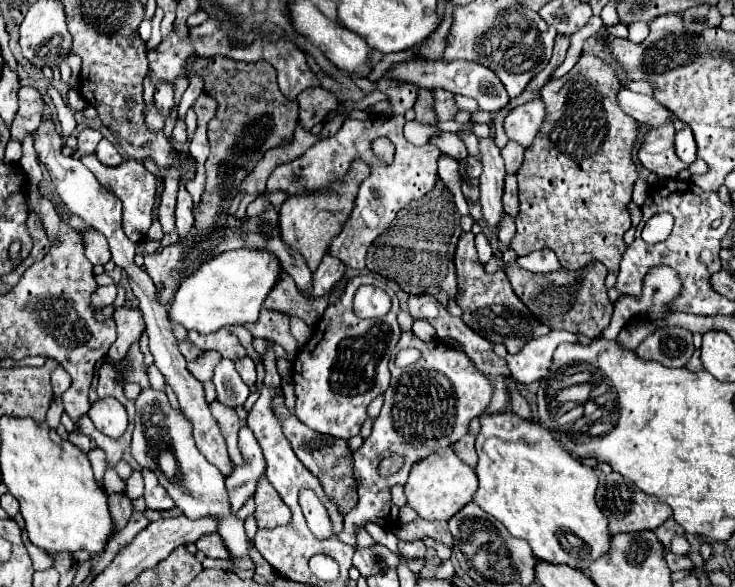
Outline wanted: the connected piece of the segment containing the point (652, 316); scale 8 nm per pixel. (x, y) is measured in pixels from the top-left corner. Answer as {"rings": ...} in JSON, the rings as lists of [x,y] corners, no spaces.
{"rings":[[[660,265],[660,267],[652,267],[644,281],[642,281],[642,293],[640,295],[622,295],[616,303],[614,303],[614,315],[612,315],[612,323],[604,329],[604,337],[606,339],[616,339],[620,329],[624,325],[628,325],[632,319],[644,319],[644,321],[658,321],[664,319],[672,313],[672,301],[682,293],[682,281],[678,277],[678,273],[668,267],[668,265]]]}

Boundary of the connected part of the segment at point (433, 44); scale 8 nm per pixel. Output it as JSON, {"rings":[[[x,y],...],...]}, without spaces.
{"rings":[[[452,3],[446,5],[446,17],[444,21],[438,25],[438,29],[432,33],[432,37],[426,41],[426,45],[420,47],[418,57],[426,57],[426,59],[440,59],[440,51],[444,51],[444,39],[450,31],[452,25]]]}

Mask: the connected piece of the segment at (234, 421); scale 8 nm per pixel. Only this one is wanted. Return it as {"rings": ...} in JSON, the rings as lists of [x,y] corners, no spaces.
{"rings":[[[210,407],[224,439],[226,439],[226,447],[228,447],[228,455],[232,459],[232,463],[242,463],[242,455],[238,451],[238,429],[242,427],[240,425],[240,419],[236,417],[234,409],[232,407]]]}

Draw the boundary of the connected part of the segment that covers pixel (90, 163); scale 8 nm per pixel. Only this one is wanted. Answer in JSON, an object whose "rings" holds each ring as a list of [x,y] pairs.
{"rings":[[[96,153],[92,155],[84,155],[80,159],[86,167],[90,167],[94,171],[94,175],[104,183],[104,187],[108,191],[112,191],[124,205],[124,217],[122,217],[122,229],[126,233],[128,239],[132,241],[142,241],[152,225],[152,205],[154,205],[154,193],[156,193],[156,179],[154,175],[144,167],[144,163],[136,161],[136,159],[128,159],[124,161],[122,165],[116,165],[116,167],[108,167],[108,165],[102,165],[96,157]]]}

